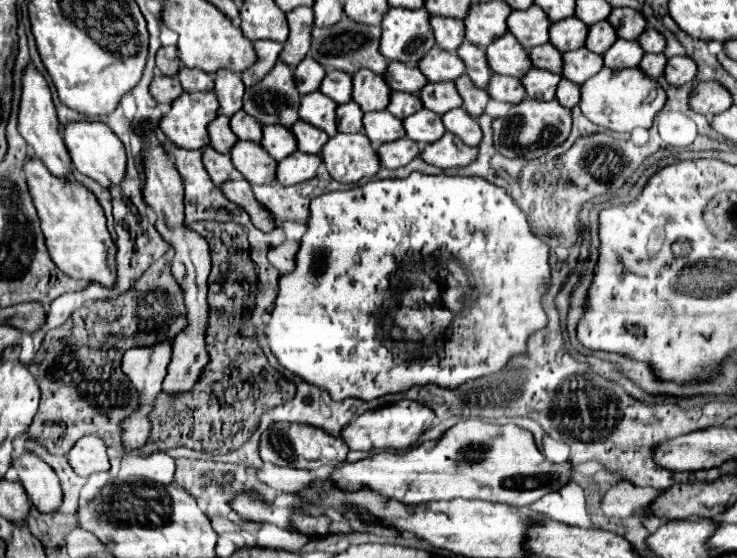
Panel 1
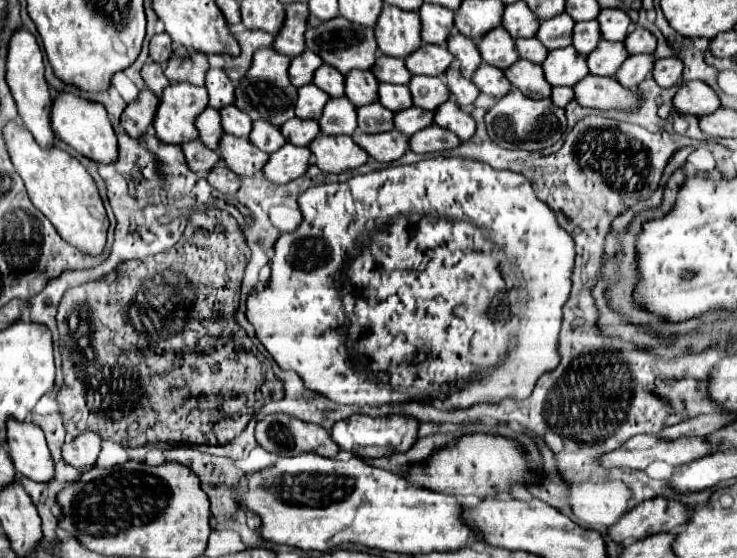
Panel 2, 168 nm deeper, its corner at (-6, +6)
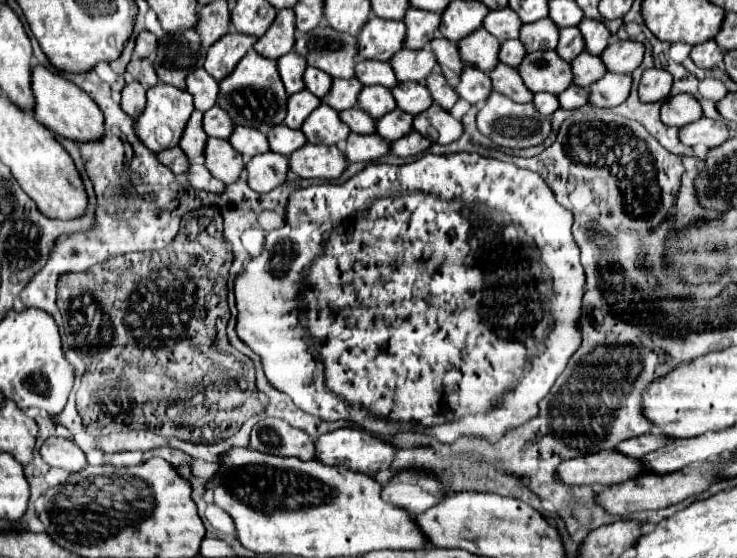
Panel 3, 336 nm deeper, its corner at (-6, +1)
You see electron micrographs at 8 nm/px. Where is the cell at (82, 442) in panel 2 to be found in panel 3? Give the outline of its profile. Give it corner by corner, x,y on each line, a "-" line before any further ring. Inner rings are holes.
50,437
40,449
42,459
50,467
66,467
70,471
82,471
86,467
84,451
70,439

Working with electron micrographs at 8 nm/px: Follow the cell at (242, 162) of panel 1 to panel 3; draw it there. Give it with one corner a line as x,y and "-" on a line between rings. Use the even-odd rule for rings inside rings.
208,139
206,143
206,167
208,171
224,181
226,185
238,181
240,173
244,171
244,159
226,139

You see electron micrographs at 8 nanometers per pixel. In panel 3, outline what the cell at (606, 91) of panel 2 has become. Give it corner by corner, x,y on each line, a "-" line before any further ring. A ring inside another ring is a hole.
570,85
570,89
566,89
566,93
558,95
558,99
564,109
580,109
590,103
590,91
584,87
578,87
578,85

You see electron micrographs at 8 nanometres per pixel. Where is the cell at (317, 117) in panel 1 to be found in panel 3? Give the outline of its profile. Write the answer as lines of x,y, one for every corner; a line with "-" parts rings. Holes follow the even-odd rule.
302,89
288,99
288,115
286,115
286,125
292,129
300,129
302,123
310,117
310,113
322,103
320,97
310,93
308,89

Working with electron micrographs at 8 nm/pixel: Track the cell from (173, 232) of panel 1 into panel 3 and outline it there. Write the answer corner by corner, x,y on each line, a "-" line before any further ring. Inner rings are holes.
138,81
128,83
122,91
122,111
126,115
132,115
132,119
138,119
144,107
146,107
146,89

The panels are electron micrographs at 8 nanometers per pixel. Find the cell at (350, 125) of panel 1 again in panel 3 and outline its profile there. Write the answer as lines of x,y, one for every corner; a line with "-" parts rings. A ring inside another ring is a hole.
322,103
302,125
306,139
310,143
322,145
338,145
342,147
350,135
350,127
340,119
340,113
330,105

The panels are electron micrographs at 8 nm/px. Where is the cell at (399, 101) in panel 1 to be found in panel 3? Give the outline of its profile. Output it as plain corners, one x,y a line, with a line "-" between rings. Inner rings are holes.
364,87
360,97
358,97
358,103
366,113
370,113
376,119
380,119
386,113
396,109
394,95
386,87

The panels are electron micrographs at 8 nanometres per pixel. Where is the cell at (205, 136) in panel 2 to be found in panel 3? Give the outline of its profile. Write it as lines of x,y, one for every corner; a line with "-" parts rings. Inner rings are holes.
194,111
186,129
184,129
184,135
182,135
182,143
180,147
184,149
184,153
188,155
189,163
204,164
204,149
206,149
206,141
208,141
208,135
204,133
204,127
202,127
202,117
204,113
202,111

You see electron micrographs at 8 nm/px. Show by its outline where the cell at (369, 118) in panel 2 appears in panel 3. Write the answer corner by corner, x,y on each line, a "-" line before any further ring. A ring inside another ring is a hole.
352,107
352,109
346,109
340,113
342,121
346,125
350,125
350,129
354,133
362,133
362,135
370,135
370,133
376,133
376,119
370,117
366,111
362,111
360,107

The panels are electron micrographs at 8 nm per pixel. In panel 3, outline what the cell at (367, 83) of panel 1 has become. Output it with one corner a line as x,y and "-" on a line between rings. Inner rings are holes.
358,79
352,81
334,81
330,95
322,99
322,103
332,105
336,111
346,111
358,105
358,95
362,91
362,83

